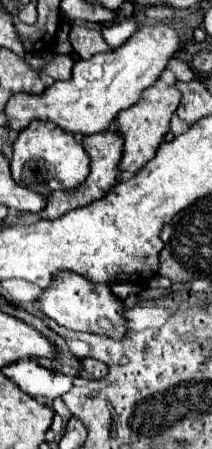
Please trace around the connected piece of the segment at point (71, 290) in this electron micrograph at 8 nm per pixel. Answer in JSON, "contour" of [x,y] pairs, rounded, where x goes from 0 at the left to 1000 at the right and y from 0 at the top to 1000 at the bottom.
{"contour":[[[288,604],[250,635],[222,639],[184,666],[184,688],[241,706],[269,724],[335,737],[401,737],[448,746],[505,746],[524,755],[580,755],[608,737],[590,710],[590,684],[561,661],[533,657],[524,639],[495,630],[420,630],[382,612]]]}

